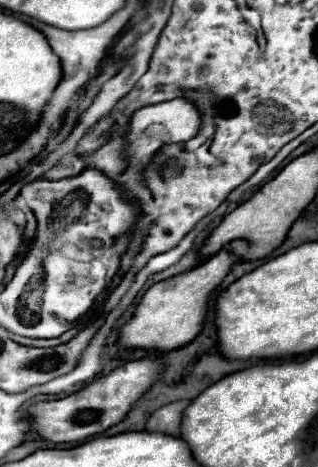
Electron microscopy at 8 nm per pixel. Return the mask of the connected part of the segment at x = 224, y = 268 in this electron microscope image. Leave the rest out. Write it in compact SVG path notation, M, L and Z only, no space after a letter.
M241 239L231 241L217 255L209 257L205 263L149 287L141 297L141 301L137 303L133 317L119 329L117 341L129 349L147 349L161 353L175 351L193 341L195 335L199 335L199 331L203 329L209 293L223 281L231 265L241 261L241 255L247 251L247 247L249 247L247 241Z

